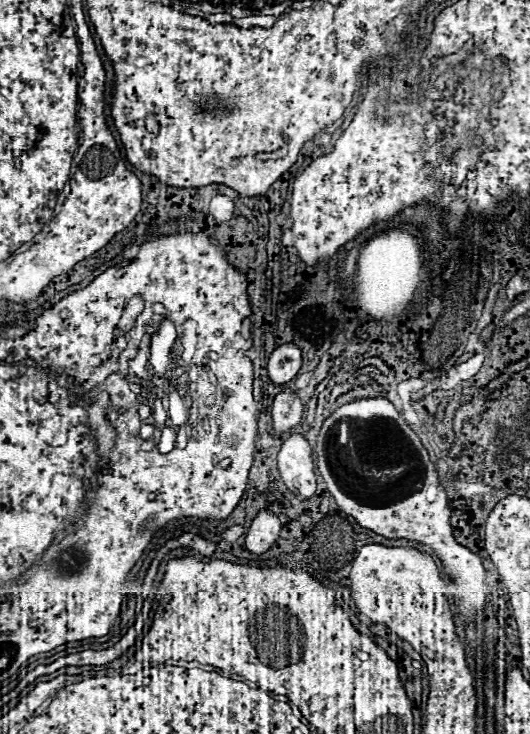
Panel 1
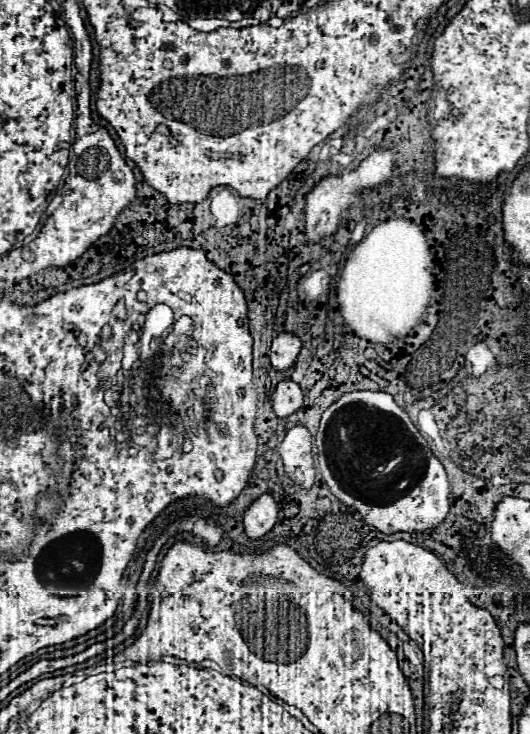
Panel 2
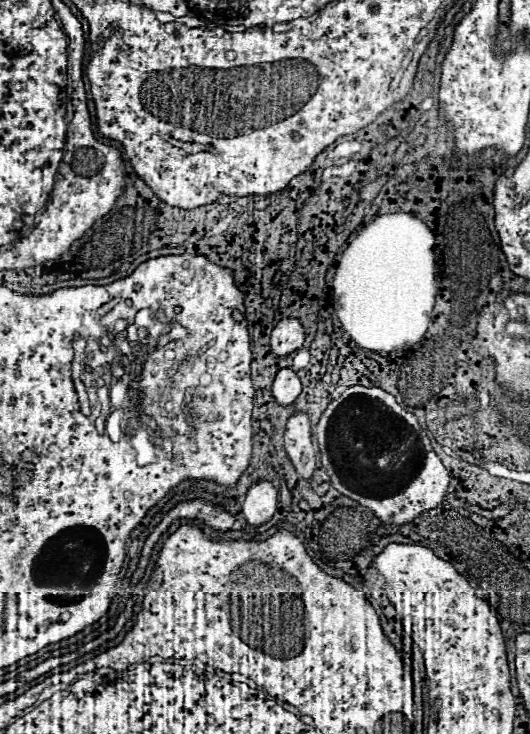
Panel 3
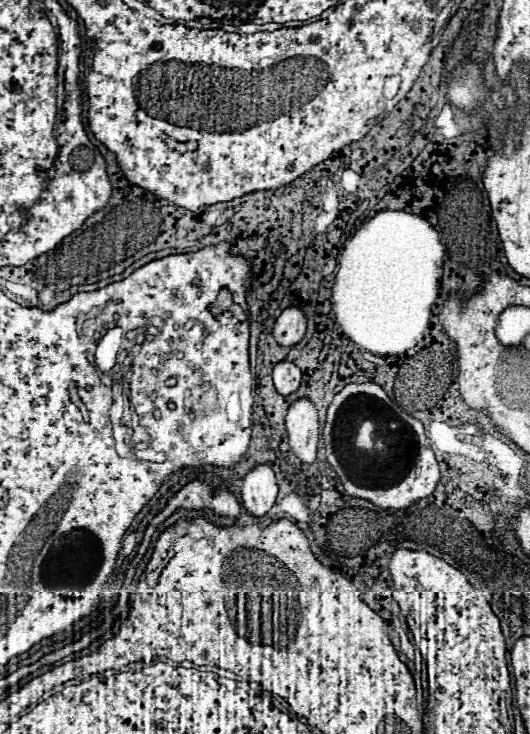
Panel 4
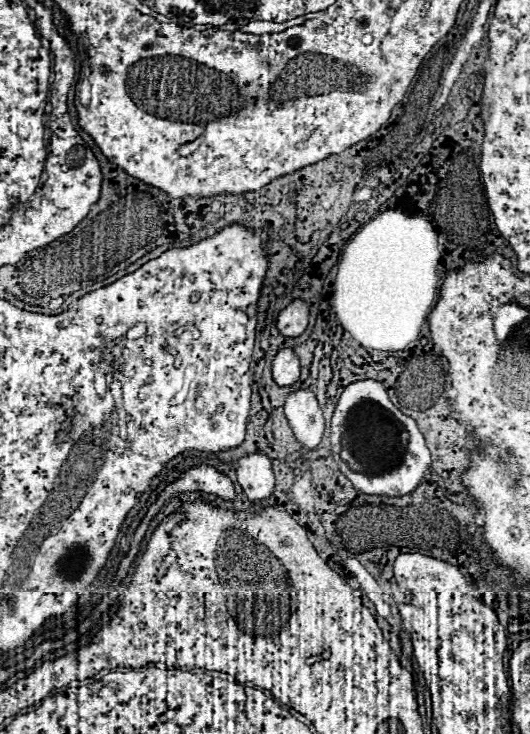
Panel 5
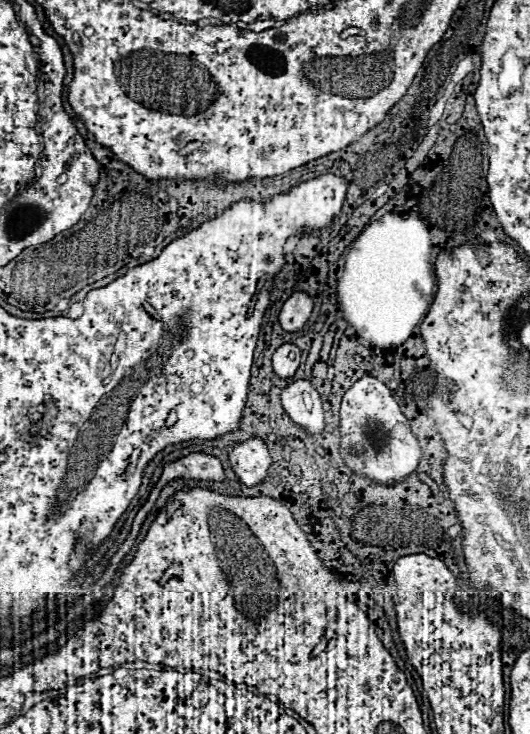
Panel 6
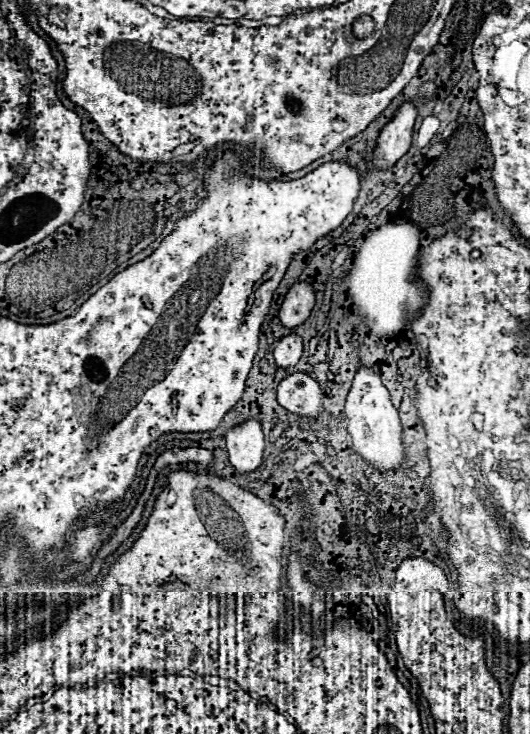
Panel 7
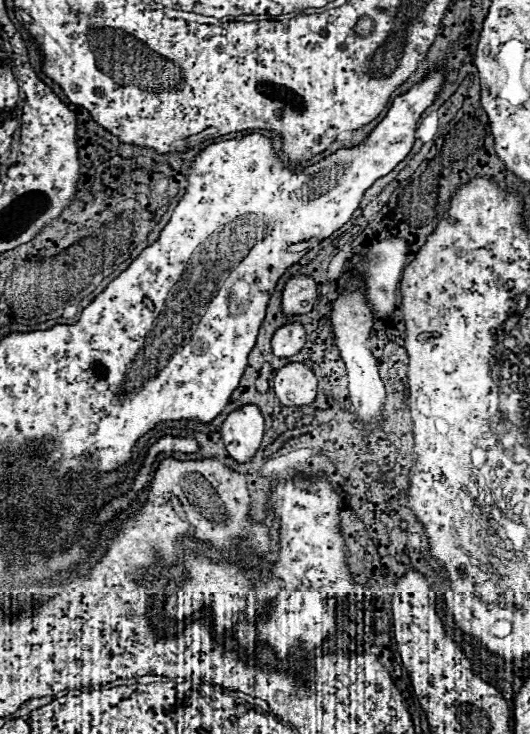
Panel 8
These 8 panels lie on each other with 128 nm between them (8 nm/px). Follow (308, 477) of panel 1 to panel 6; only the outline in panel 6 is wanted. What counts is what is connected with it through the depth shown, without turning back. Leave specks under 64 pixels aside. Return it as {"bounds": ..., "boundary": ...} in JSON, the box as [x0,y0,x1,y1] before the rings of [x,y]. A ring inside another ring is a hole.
{"bounds":[282,380,324,434],"boundary":[[[296,380],[282,390],[282,406],[290,420],[302,426],[308,434],[324,430],[324,410],[320,394],[308,380]]]}

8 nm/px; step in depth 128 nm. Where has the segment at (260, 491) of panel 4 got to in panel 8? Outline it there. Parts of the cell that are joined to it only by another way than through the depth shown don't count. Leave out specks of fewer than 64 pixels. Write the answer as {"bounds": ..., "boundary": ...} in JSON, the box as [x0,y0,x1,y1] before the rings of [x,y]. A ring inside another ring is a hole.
{"bounds":[220,404,264,464],"boundary":[[[248,404],[228,414],[220,434],[228,454],[238,464],[250,462],[256,450],[260,448],[260,442],[264,436],[264,418],[256,406]]]}

